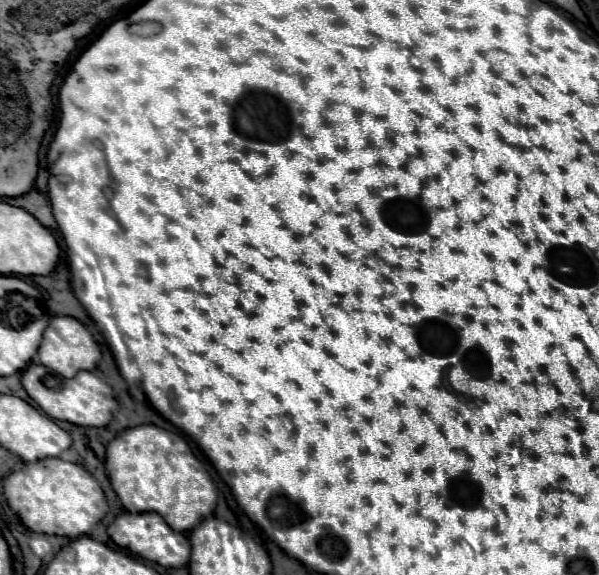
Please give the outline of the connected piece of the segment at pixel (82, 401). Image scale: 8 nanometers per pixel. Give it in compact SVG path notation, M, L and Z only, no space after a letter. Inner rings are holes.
M30 363L22 371L22 387L48 417L82 427L106 427L116 409L116 399L110 385L90 371L80 371L72 379L64 379L40 363Z

